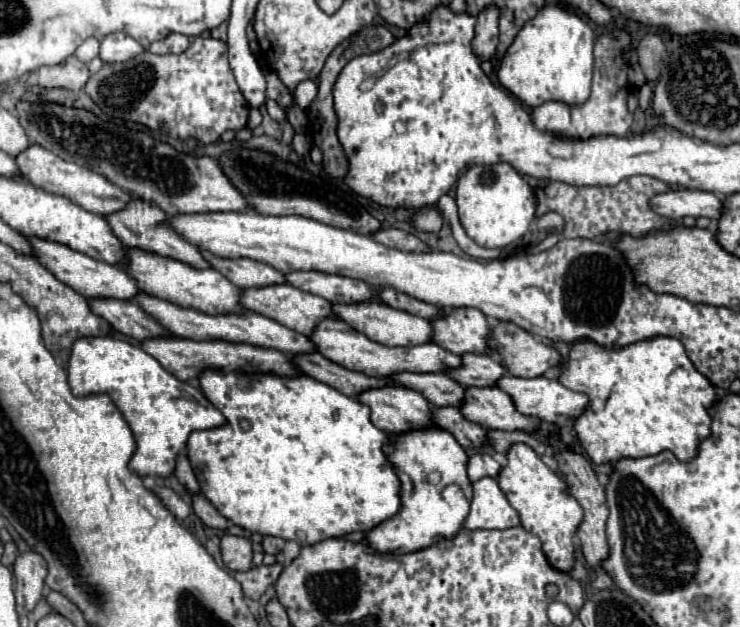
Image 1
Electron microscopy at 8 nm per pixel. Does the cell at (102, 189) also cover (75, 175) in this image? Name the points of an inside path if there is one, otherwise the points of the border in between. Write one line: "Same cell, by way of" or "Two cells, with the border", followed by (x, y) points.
Same cell, by way of (89, 183)

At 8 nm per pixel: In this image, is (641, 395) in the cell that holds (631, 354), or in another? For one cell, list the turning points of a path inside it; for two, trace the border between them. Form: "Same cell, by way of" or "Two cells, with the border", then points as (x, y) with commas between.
Same cell, by way of (636, 370), (631, 388)

